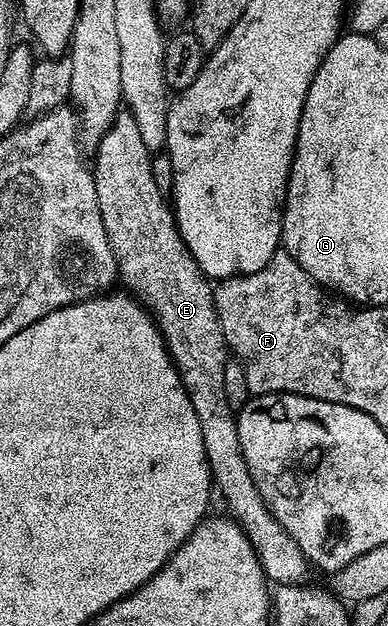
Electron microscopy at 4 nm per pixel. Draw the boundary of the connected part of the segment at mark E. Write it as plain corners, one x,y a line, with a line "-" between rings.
126,110
117,113
109,130
100,138
98,147
93,150
97,206
101,206
105,234
115,255
118,279
127,283
125,286
130,295
151,313
152,320
159,327
171,361
174,362
181,382
189,394
189,402
193,402
197,422
201,422
201,438
205,442
211,479
218,495
220,492
227,503
226,511
238,521
244,534
251,540
268,581
276,585
298,584
308,579
306,576
309,562
301,546
297,546
297,542
289,538
281,522
273,518
269,506
265,506
257,490
257,482
253,482
253,474
249,474
249,466
245,466
245,454
241,454
241,434
237,434
237,412
229,406
229,398
225,398
225,366
229,359
229,349
225,342
225,334
221,330
221,322
217,318
213,284
197,266
193,254
181,238
179,228
175,225
172,205
153,178
152,155
152,149
147,148
141,138
137,118
133,118
133,114

